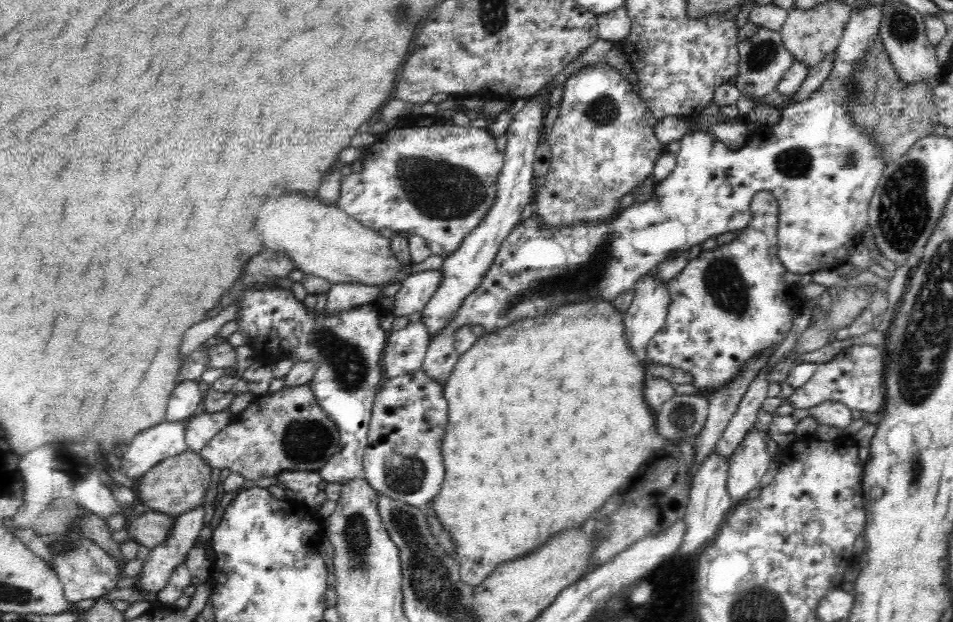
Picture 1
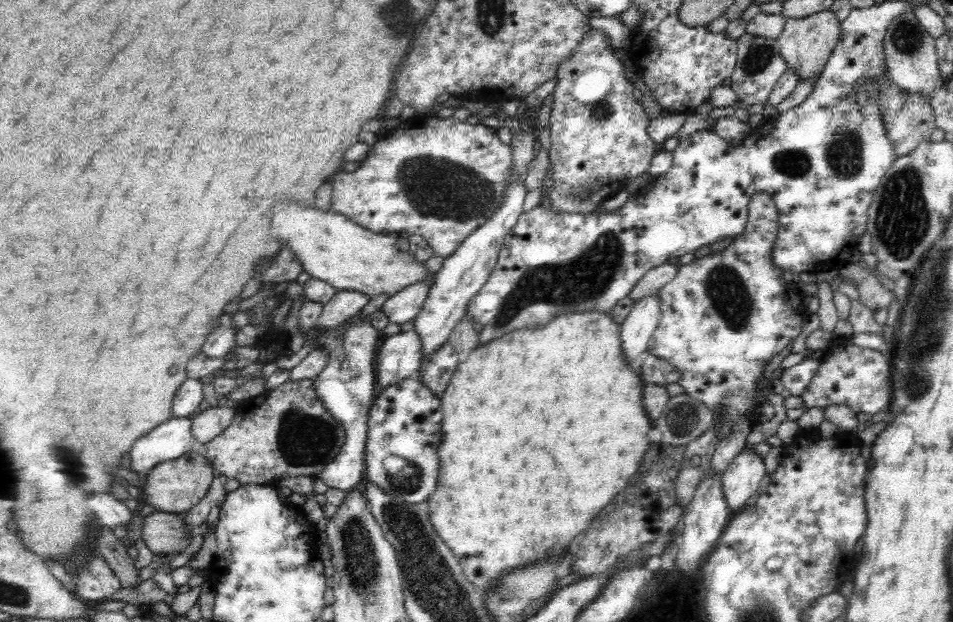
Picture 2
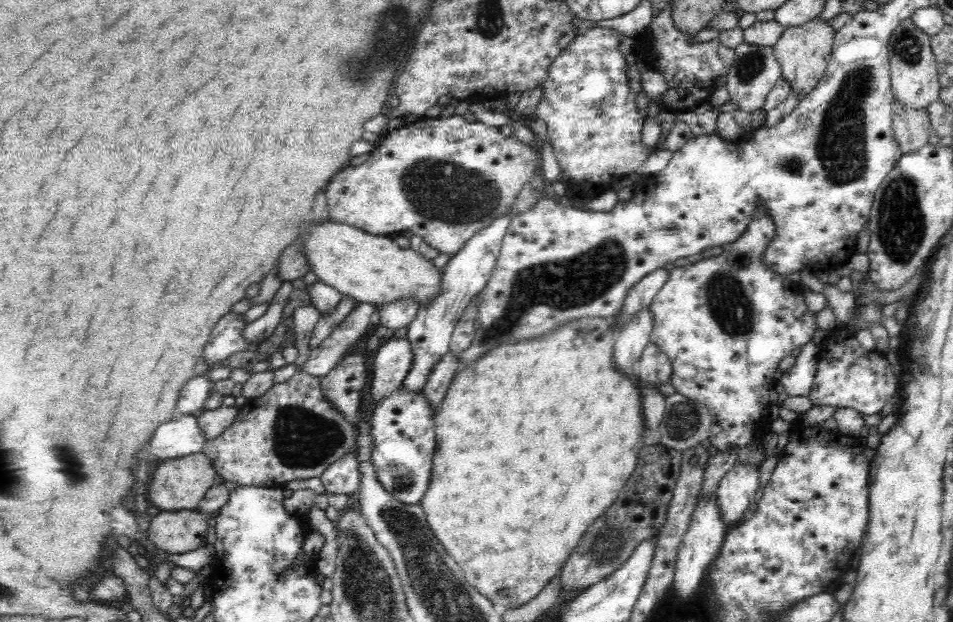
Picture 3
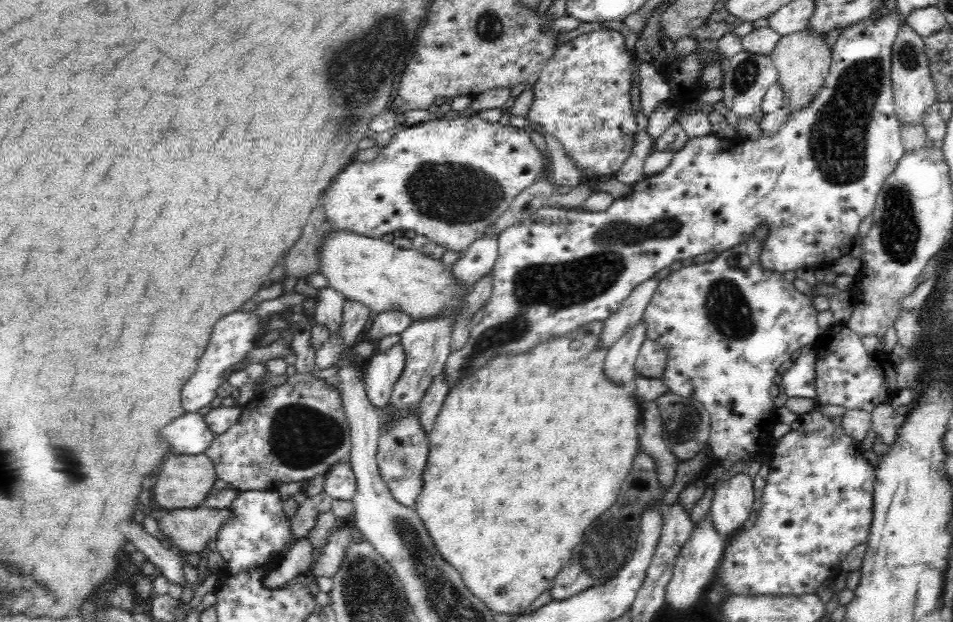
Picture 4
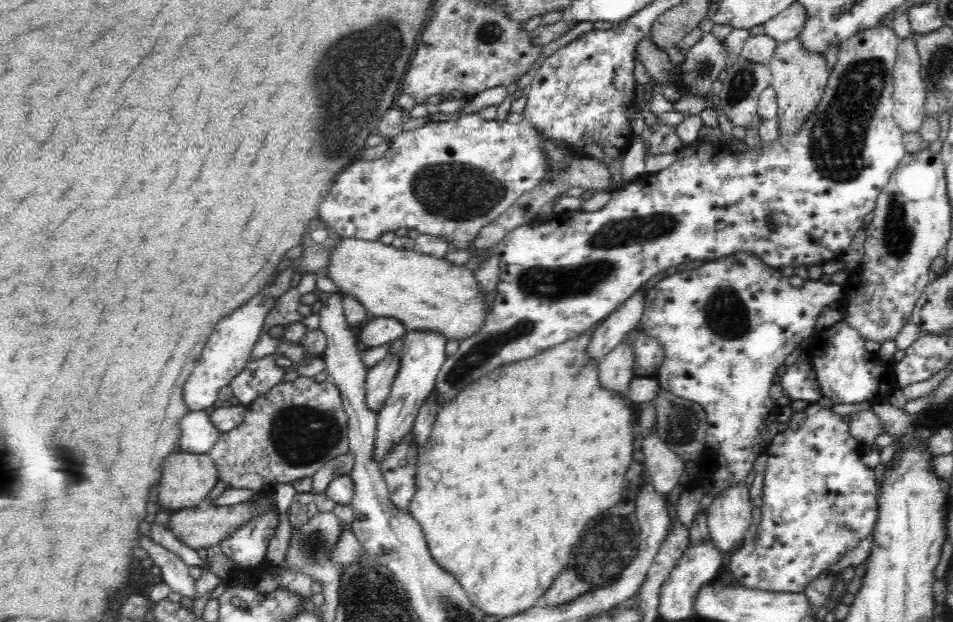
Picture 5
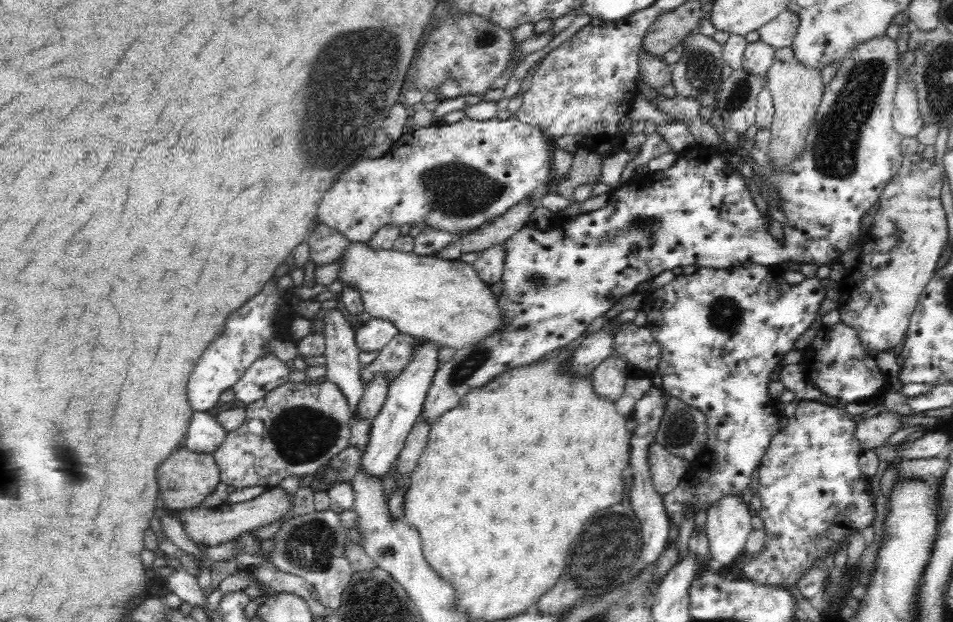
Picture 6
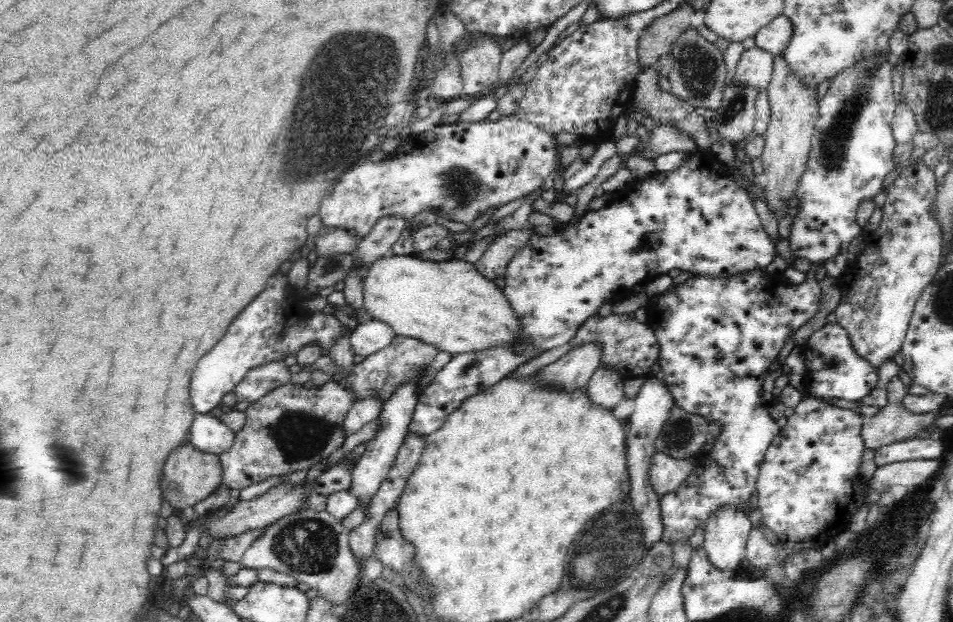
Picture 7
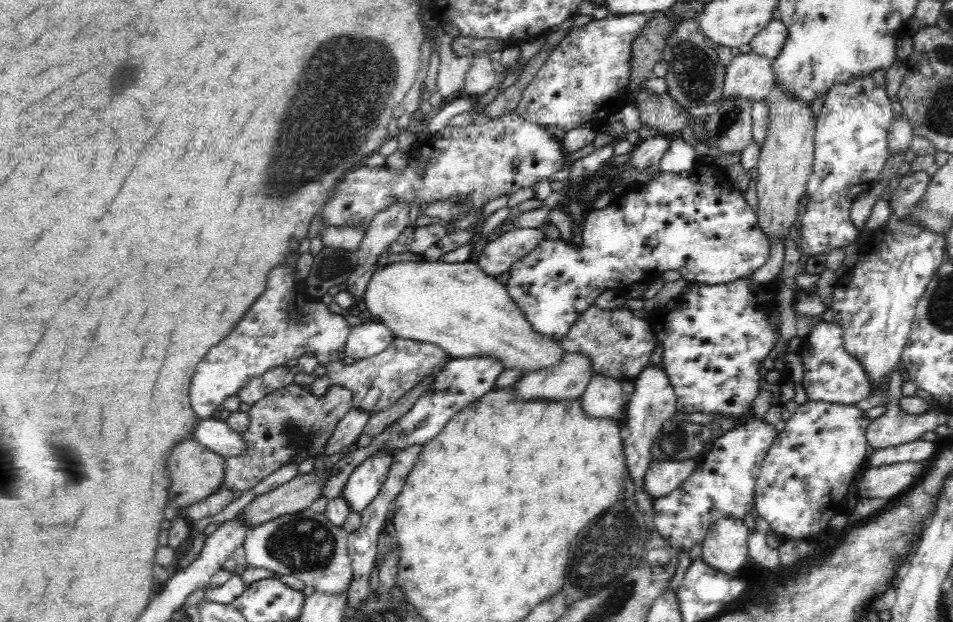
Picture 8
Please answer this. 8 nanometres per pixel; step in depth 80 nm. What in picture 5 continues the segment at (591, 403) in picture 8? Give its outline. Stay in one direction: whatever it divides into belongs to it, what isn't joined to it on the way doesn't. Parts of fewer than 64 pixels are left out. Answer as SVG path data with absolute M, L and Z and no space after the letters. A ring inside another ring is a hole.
M620 343L604 356L596 366L600 386L621 395L628 392L628 384L634 377L634 353L630 343Z

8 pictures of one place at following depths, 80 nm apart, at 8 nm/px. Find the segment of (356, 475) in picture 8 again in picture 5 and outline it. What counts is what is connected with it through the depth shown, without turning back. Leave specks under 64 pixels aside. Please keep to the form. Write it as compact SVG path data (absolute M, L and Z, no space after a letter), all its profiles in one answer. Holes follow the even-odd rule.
M412 331L405 333L402 356L399 358L399 368L394 376L390 394L384 406L376 416L376 438L374 438L374 461L381 467L381 462L388 453L397 447L406 435L411 434L411 429L420 407L432 395L435 380L442 363L447 359L444 348L446 338L440 333L432 331Z

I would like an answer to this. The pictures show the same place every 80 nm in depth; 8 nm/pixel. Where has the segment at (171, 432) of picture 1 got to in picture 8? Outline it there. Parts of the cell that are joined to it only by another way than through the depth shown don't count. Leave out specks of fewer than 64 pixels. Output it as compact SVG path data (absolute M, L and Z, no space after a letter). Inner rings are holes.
M219 417L199 420L191 437L224 458L239 457L247 451L243 435Z

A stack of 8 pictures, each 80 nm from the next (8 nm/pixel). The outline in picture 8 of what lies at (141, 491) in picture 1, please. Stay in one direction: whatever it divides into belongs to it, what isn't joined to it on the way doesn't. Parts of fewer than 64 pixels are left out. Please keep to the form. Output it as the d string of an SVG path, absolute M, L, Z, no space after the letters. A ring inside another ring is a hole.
M189 437L172 450L172 456L168 460L168 470L172 476L170 486L170 504L177 509L183 509L190 504L196 504L214 494L225 479L225 458L212 452L195 438Z

